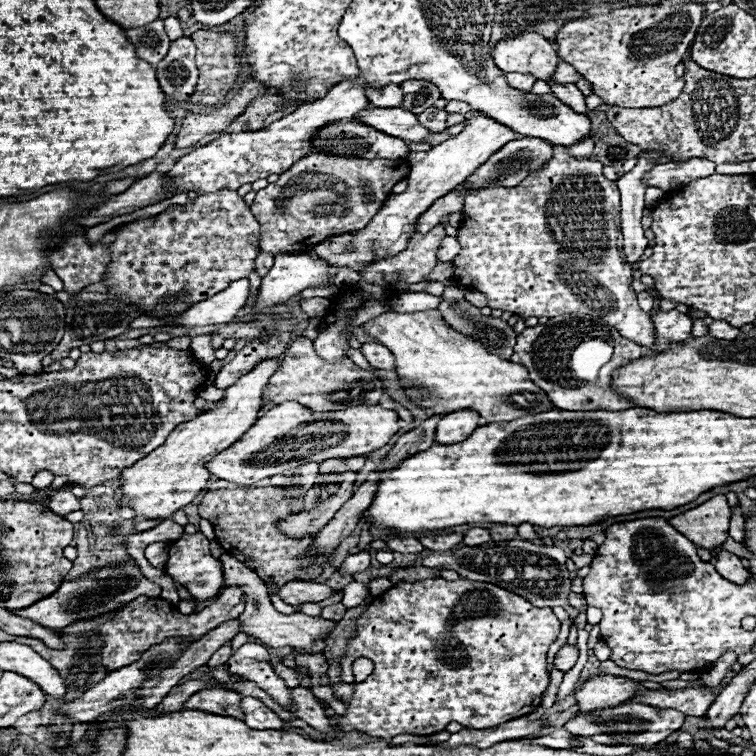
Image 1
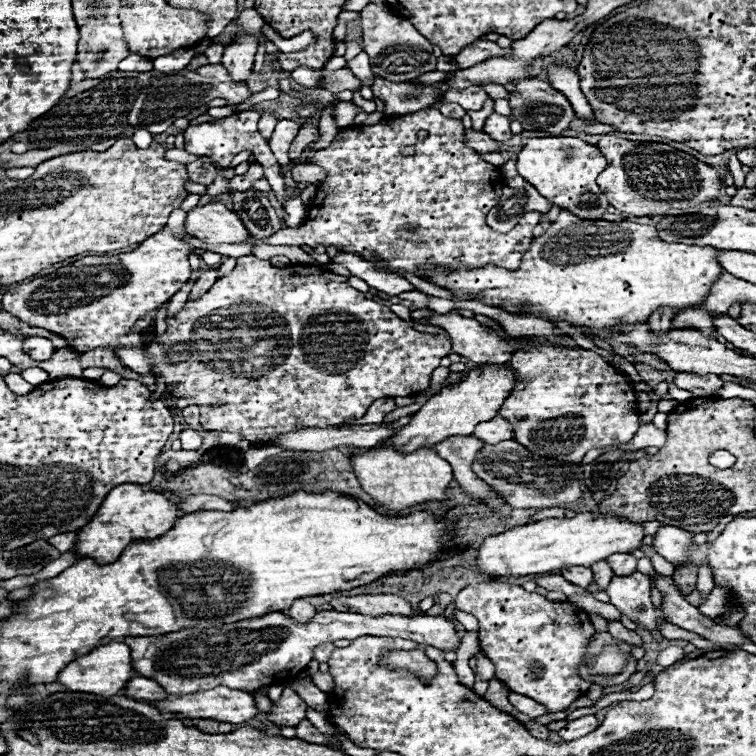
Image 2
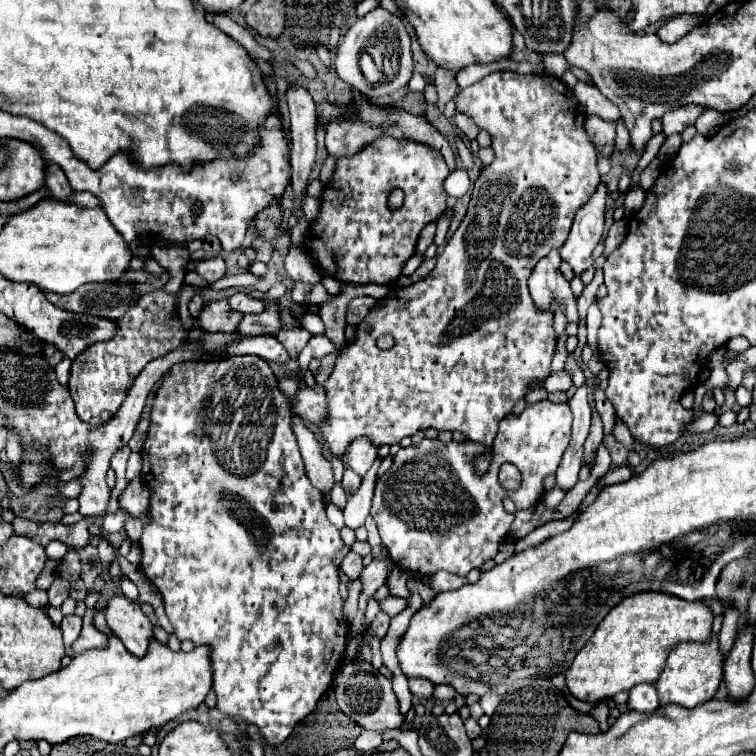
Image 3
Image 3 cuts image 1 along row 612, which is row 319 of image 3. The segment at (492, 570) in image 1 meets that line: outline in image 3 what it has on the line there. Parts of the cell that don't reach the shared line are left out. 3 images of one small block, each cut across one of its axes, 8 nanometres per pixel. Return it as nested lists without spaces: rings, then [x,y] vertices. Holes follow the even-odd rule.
[[[558,250],[542,258],[530,276],[530,292],[534,296],[534,302],[544,310],[566,304],[568,320],[578,322],[576,300],[572,296],[570,282],[560,274],[560,262],[562,258]]]

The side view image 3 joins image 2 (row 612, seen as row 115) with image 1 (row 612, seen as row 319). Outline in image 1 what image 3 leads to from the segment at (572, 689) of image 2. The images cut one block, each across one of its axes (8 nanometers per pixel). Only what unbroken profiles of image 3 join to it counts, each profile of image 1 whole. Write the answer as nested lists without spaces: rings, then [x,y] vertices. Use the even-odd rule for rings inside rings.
[[[434,578],[434,580],[422,580],[422,582],[400,582],[394,588],[386,590],[384,594],[380,594],[370,608],[366,608],[366,612],[358,618],[358,634],[348,640],[348,652],[342,656],[342,680],[348,684],[356,684],[354,696],[350,702],[346,702],[346,714],[338,716],[338,726],[344,732],[352,732],[352,730],[360,730],[368,736],[376,736],[376,738],[384,738],[390,740],[398,734],[414,734],[414,736],[430,736],[434,732],[442,732],[450,722],[458,722],[464,728],[494,728],[500,726],[508,720],[526,716],[530,712],[534,712],[540,702],[542,702],[542,694],[548,688],[548,668],[546,668],[546,656],[548,656],[548,648],[550,644],[558,638],[560,634],[560,622],[554,616],[554,612],[550,608],[534,608],[528,600],[524,600],[522,596],[516,596],[500,586],[494,584],[478,584],[478,582],[470,582],[470,580],[454,580],[448,582],[444,578]],[[356,658],[370,658],[374,662],[374,672],[364,680],[364,682],[354,682],[354,674],[352,674],[352,662]]]

